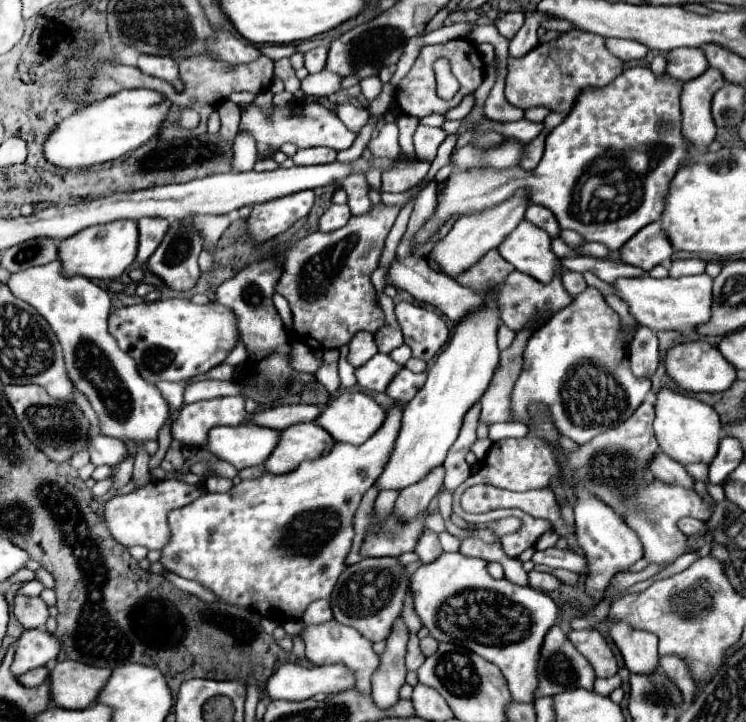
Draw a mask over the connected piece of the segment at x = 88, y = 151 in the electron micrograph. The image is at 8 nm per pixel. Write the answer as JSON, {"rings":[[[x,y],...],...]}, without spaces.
{"rings":[[[147,88],[121,90],[63,120],[45,142],[45,158],[69,170],[121,158],[159,134],[169,108],[171,102],[161,92]]]}

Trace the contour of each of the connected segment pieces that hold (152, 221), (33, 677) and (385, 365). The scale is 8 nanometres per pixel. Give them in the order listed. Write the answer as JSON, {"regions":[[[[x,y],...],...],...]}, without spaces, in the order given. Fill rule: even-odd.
{"regions":[[[[141,218],[139,222],[139,250],[135,262],[139,266],[145,266],[149,256],[159,248],[165,230],[169,230],[169,220],[161,218]]],[[[41,666],[41,668],[37,668],[37,670],[31,670],[31,672],[23,674],[23,676],[19,676],[17,680],[19,680],[23,686],[39,686],[39,684],[43,684],[47,678],[49,678],[49,666]]],[[[375,354],[361,368],[357,368],[357,386],[367,392],[385,392],[387,384],[403,366],[395,364],[387,354]]]]}

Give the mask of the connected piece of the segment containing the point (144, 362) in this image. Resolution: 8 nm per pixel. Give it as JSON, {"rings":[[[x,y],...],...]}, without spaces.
{"rings":[[[169,298],[169,300],[149,302],[149,304],[141,302],[135,306],[113,310],[109,314],[109,334],[117,340],[117,344],[123,352],[133,356],[137,370],[141,372],[143,380],[149,384],[157,384],[163,380],[181,382],[181,380],[189,380],[193,376],[207,374],[211,368],[219,366],[227,358],[227,354],[235,348],[235,344],[239,340],[237,320],[229,308],[225,308],[217,302],[211,302],[209,306],[199,306],[185,298]]]}

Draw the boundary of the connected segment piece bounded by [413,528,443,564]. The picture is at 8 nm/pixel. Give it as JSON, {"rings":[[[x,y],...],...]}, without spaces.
{"rings":[[[425,528],[425,530],[423,530],[423,534],[419,536],[417,546],[415,546],[415,550],[413,550],[413,552],[421,558],[421,562],[423,562],[423,564],[427,564],[427,562],[435,560],[443,550],[441,550],[441,544],[439,544],[437,534]]]}

